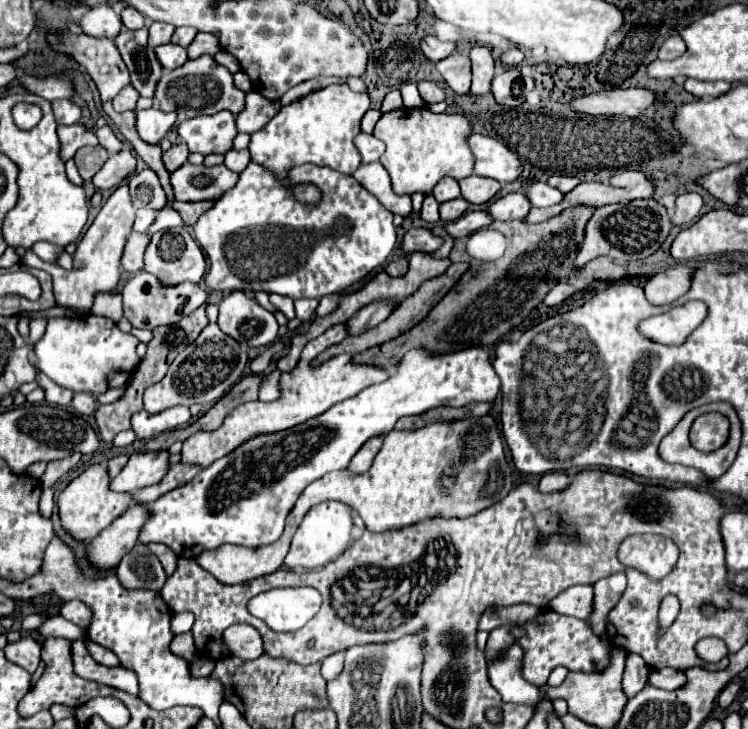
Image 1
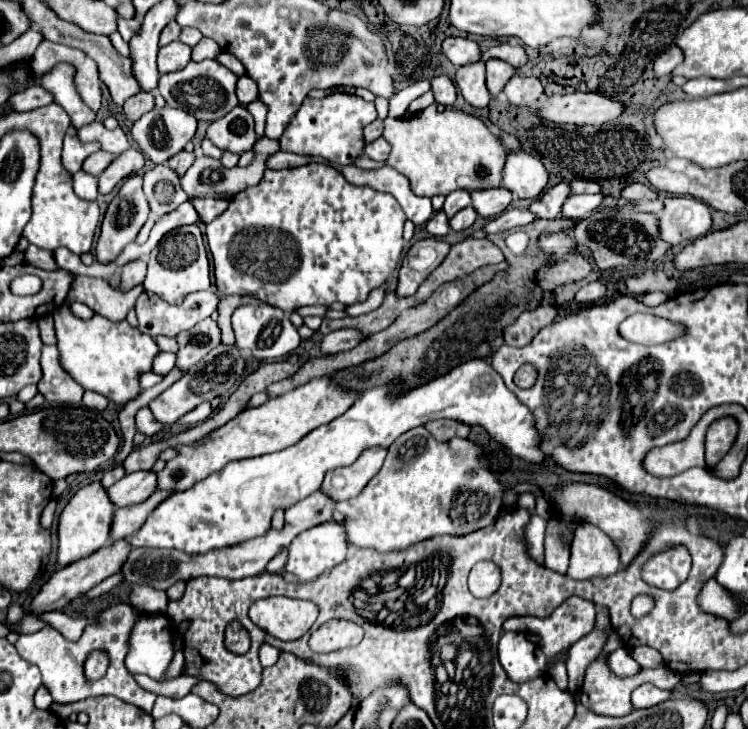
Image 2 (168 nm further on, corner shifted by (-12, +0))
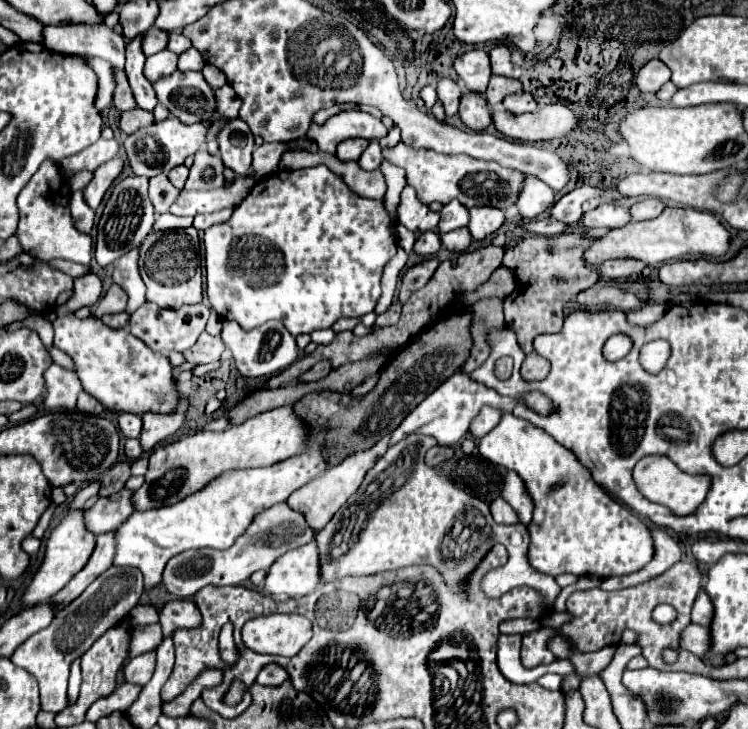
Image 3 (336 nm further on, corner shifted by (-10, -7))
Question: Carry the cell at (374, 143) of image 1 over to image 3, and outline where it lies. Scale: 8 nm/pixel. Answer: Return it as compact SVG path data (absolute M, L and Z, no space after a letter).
M372 141L368 145L368 149L362 153L362 157L358 159L358 163L366 171L380 169L380 165L382 165L382 149L380 149L380 143L378 141Z

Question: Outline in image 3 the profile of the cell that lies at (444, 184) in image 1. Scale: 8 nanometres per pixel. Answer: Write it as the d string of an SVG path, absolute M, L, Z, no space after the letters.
M454 199L442 207L440 223L438 223L440 233L448 233L448 231L454 231L454 229L464 227L464 225L468 225L468 209L462 207L462 203L458 203Z

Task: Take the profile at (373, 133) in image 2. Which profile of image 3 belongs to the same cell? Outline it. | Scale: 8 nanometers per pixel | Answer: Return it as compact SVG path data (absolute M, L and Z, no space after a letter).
M346 139L338 145L336 157L342 161L358 161L362 151L368 147L368 143L370 141L366 141L366 139Z

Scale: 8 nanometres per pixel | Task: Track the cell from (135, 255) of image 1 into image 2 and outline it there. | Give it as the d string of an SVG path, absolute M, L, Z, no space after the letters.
M144 260L128 262L128 264L122 268L120 290L122 290L122 292L132 290L134 286L138 286L138 284L144 282L144 276L146 276L146 262L144 262Z

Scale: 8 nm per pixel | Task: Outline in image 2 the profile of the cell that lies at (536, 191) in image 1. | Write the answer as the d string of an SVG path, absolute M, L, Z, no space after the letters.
M572 194L562 210L564 218L570 218L574 222L584 220L590 212L598 210L602 206L604 196L602 194Z

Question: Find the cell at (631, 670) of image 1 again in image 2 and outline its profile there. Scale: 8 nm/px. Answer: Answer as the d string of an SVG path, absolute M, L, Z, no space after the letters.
M642 684L632 692L632 708L642 710L642 708L652 708L656 704L662 704L672 698L672 692L660 690L652 684Z

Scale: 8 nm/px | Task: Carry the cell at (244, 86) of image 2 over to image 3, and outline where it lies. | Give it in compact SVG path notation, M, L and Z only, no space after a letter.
M230 85L216 89L216 101L218 101L218 113L228 119L234 119L242 107L242 101L236 97Z

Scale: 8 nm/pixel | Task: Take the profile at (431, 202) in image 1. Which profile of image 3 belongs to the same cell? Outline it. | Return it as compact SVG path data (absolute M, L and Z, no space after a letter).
M426 231L416 239L414 251L420 255L434 255L440 249L440 235L436 231Z

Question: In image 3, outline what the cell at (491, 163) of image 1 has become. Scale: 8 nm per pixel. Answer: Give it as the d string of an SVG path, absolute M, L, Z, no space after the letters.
M526 175L526 183L522 183L522 191L518 195L518 211L524 219L536 219L542 211L552 207L554 203L554 189L534 175Z

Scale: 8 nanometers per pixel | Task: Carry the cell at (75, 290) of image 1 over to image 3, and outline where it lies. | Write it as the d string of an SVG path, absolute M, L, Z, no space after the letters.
M132 175L132 177L120 179L114 185L112 195L98 221L98 241L96 241L96 253L94 253L98 265L106 267L116 259L120 259L132 247L140 245L142 239L150 233L152 225L154 225L154 207L148 199L148 177Z

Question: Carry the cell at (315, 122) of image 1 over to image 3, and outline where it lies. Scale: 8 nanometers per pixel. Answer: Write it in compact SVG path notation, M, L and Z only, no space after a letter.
M360 109L342 111L334 117L330 117L326 123L318 125L312 121L310 129L306 131L306 139L316 143L320 151L334 155L338 143L350 137L364 137L364 139L380 139L388 133L388 129L382 125L380 119L372 117L370 113L364 113Z

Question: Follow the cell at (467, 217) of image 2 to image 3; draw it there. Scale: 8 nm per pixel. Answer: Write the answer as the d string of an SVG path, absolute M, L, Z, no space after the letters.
M468 227L450 231L450 233L442 233L442 245L450 251L466 251L470 243L472 243L472 235L470 235Z

